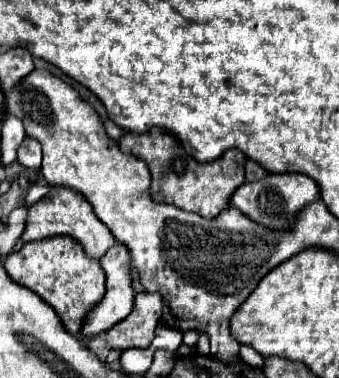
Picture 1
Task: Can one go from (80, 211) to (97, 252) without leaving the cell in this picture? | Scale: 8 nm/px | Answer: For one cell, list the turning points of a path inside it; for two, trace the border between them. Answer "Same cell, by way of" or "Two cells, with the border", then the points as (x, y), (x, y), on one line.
Same cell, by way of (101, 241)

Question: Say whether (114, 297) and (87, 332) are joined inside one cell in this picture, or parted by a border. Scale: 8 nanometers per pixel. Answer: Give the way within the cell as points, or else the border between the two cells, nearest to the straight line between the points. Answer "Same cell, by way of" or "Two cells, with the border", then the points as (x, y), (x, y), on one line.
Same cell, by way of (100, 316)

